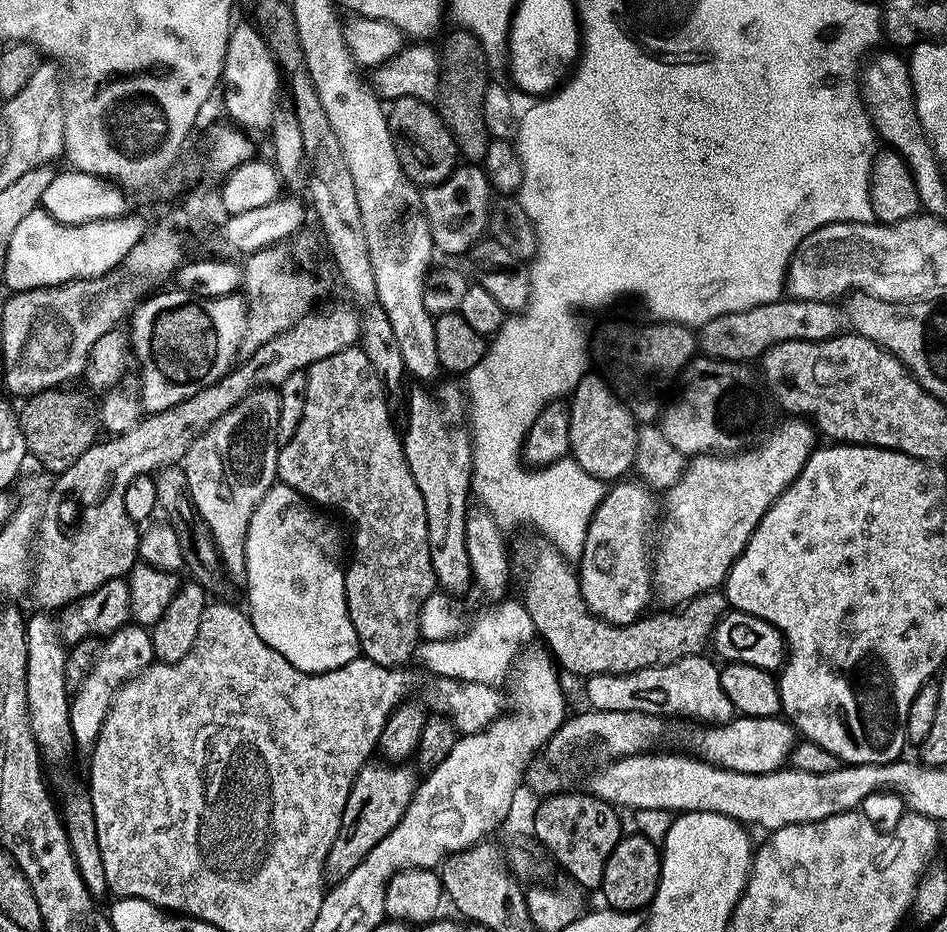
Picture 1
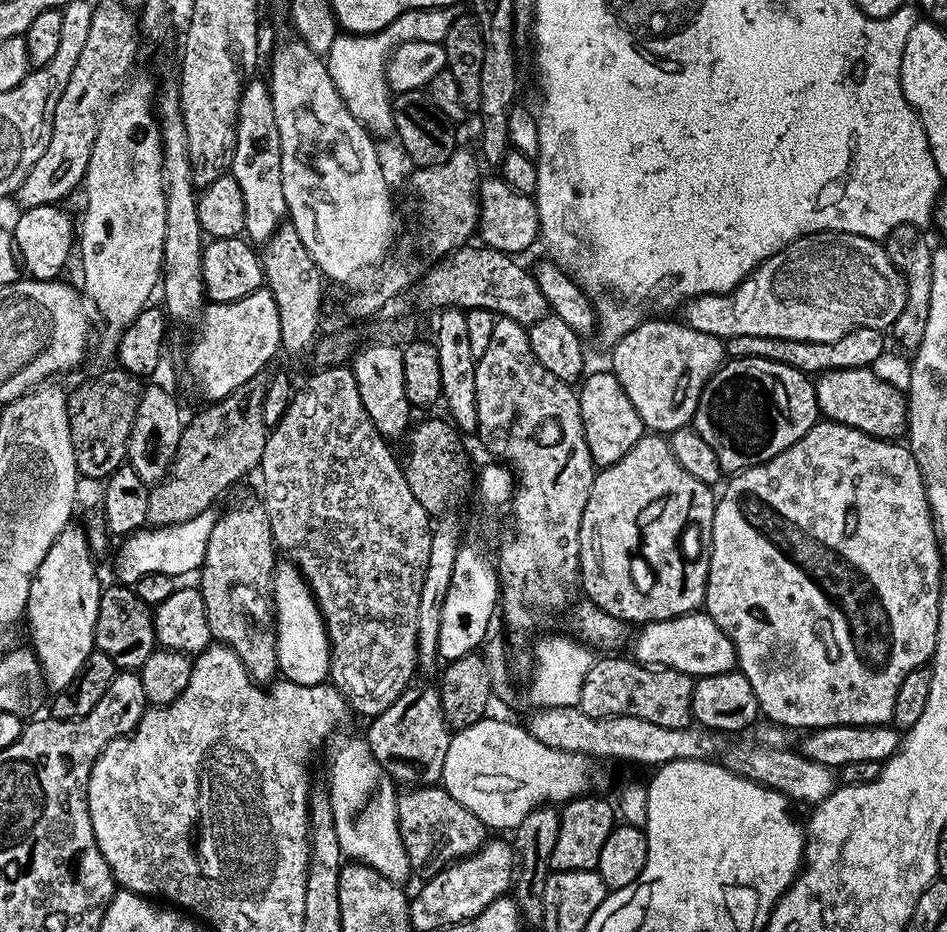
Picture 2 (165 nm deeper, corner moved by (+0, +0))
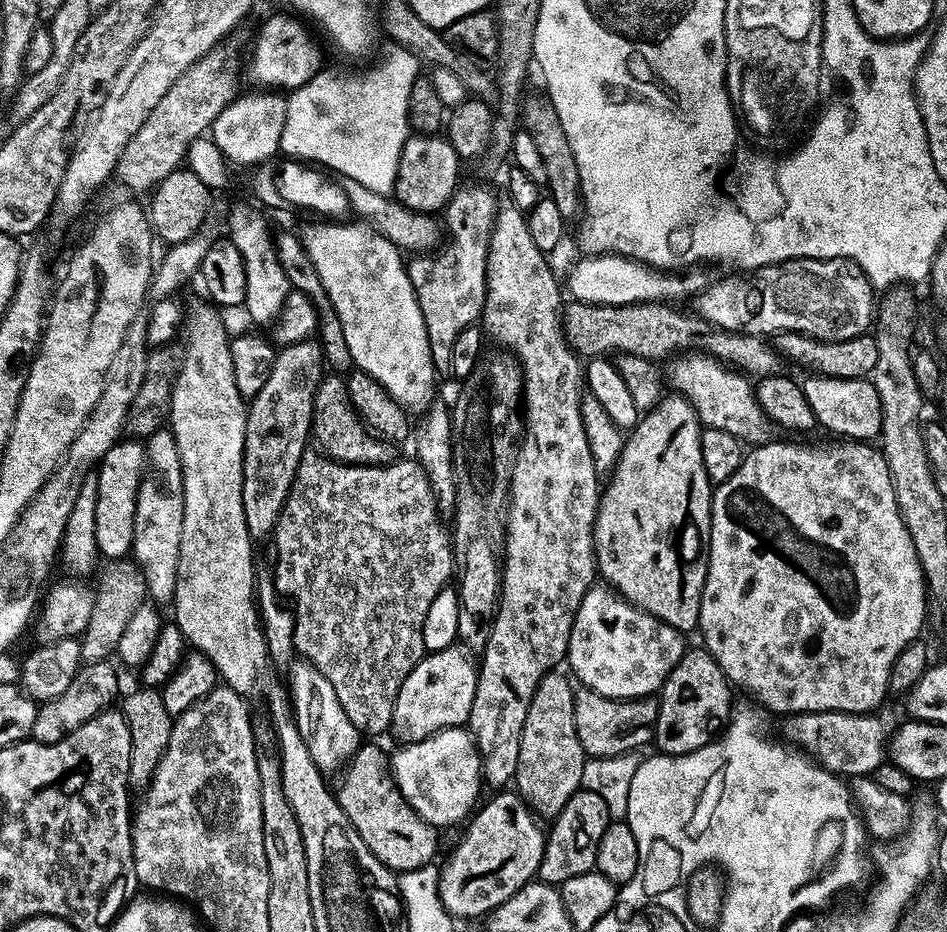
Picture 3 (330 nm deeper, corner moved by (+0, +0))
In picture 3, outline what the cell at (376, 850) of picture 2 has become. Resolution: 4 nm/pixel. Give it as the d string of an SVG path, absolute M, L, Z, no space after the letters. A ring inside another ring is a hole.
M303 658L295 659L288 678L292 686L290 696L293 717L302 740L306 742L310 756L319 766L321 773L329 774L328 772L339 767L341 769L359 748L362 736L343 710L334 691L334 686L327 681L326 676L320 670Z

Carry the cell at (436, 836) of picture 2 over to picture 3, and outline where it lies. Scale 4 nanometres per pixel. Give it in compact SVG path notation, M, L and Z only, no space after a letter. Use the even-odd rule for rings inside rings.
M376 742L361 743L348 760L347 770L348 773L341 778L340 785L335 785L334 795L346 818L350 818L354 830L358 830L362 842L370 846L374 858L378 858L378 862L397 874L433 863L437 859L437 829L425 822L409 806L391 775L386 774L386 752L384 756Z

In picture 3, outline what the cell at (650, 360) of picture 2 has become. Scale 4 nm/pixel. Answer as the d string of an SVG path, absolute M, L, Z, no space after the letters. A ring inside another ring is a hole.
M694 351L677 355L671 364L671 387L673 384L676 387L673 389L679 395L685 396L696 407L696 412L700 415L700 422L704 428L726 430L748 446L773 443L774 425L758 402L753 381L743 372L725 367L712 356L705 356L702 352Z

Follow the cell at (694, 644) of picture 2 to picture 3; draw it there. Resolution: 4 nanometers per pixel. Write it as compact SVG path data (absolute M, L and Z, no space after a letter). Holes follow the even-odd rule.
M603 582L593 583L592 589L582 598L582 606L574 618L574 626L570 630L566 664L572 667L571 675L577 685L587 691L597 692L606 698L615 700L638 700L659 693L666 682L670 670L678 666L686 651L685 637L676 628L671 628L657 616L643 612L630 601L624 599L619 592Z

